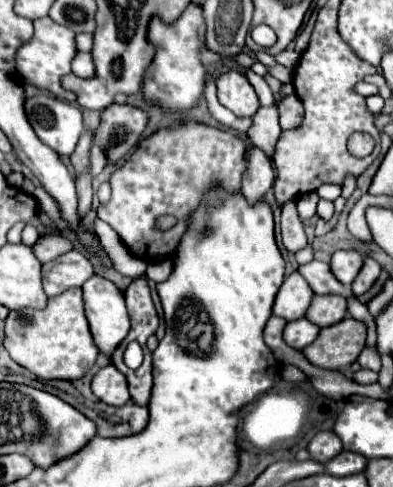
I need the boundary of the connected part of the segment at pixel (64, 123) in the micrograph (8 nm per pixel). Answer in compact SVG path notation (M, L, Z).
M38 95L38 97L26 99L26 115L28 115L30 125L34 127L34 131L40 137L42 143L52 147L60 157L70 157L74 153L78 137L80 137L80 133L84 129L84 125L82 125L82 109L80 107L76 107L74 103L68 103L64 99L58 99L58 97Z

